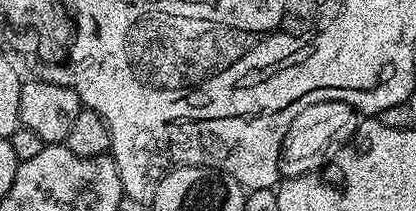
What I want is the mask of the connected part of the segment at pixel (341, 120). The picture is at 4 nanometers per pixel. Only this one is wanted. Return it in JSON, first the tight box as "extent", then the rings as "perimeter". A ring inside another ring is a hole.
{"extent":[279,101,359,178],"perimeter":[[[343,101],[312,103],[312,107],[304,107],[304,111],[292,119],[292,127],[288,127],[288,135],[280,147],[279,174],[283,178],[302,177],[306,173],[321,170],[339,152],[337,149],[341,145],[346,147],[351,144],[358,132],[359,120],[358,110]]]}

